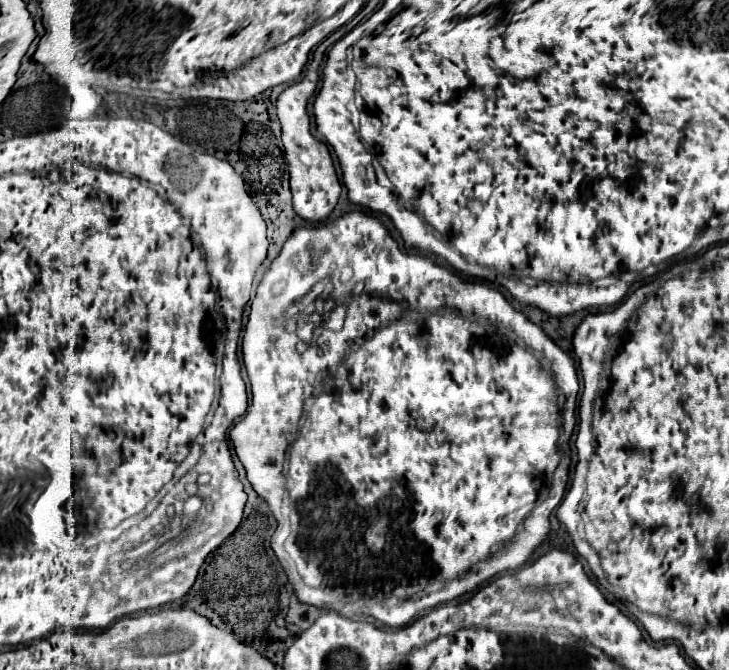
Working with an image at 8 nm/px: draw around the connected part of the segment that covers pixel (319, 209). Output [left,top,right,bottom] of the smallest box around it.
[277,27,345,223]

